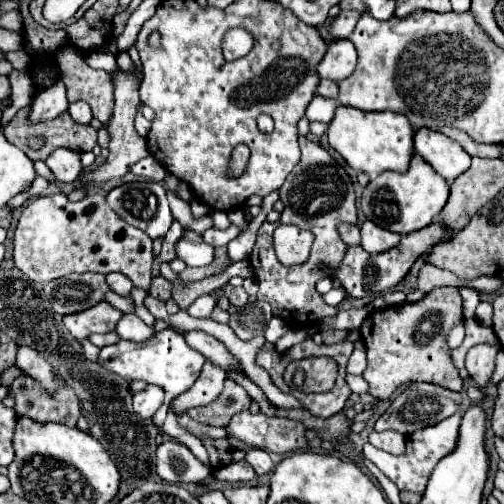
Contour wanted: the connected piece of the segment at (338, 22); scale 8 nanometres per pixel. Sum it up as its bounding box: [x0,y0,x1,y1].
[331,11,361,39]

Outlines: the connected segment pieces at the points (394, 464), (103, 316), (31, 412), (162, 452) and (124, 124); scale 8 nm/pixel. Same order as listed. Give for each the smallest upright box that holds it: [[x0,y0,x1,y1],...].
[[363,415,461,493],[65,303,123,341],[9,375,81,427],[155,441,211,483],[81,69,151,183]]

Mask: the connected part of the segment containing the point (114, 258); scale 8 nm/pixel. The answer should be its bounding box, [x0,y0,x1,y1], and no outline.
[13,193,153,291]

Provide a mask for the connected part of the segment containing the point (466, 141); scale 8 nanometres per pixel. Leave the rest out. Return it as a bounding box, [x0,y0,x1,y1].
[435,127,502,157]

